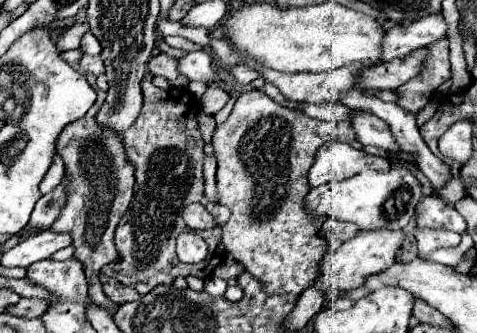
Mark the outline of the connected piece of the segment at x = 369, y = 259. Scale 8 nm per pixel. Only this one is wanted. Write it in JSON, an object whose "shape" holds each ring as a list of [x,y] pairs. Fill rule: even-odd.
{"shape":[[[387,230],[359,232],[355,238],[347,240],[341,248],[337,248],[335,252],[329,252],[323,258],[321,272],[319,272],[321,292],[325,294],[325,298],[335,302],[345,292],[351,292],[355,288],[363,286],[365,276],[379,274],[379,272],[387,270],[391,264],[395,264],[395,254],[401,248],[401,240],[403,240],[403,232],[387,232]]]}

